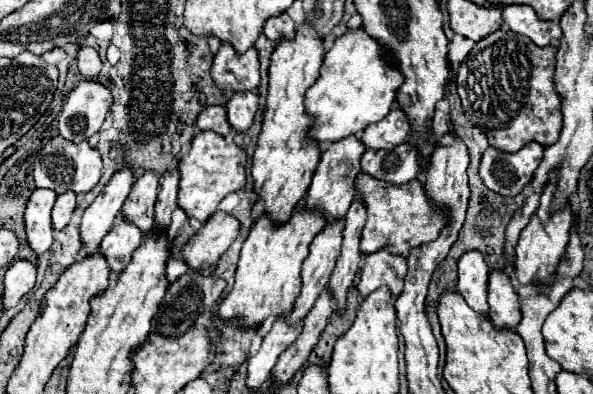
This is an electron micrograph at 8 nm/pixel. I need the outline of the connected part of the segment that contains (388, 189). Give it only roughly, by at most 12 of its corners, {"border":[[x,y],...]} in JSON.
{"border":[[360,173],[362,253],[406,255],[436,239],[448,211],[424,185]]}

